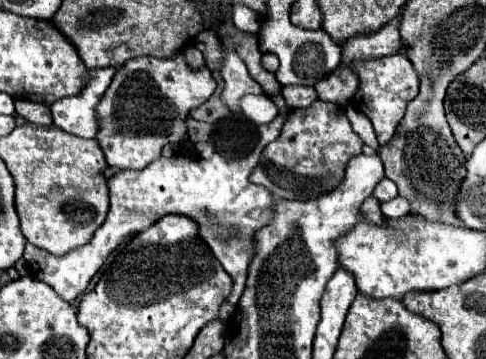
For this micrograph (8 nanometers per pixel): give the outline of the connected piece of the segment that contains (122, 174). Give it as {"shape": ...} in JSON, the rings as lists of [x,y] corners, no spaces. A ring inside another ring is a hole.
{"shape":[[[276,116],[270,124],[262,124],[258,144],[246,158],[240,158],[240,160],[228,160],[220,152],[216,152],[212,160],[204,160],[196,154],[172,154],[172,156],[156,158],[144,170],[120,170],[108,180],[108,188],[110,188],[108,216],[104,224],[94,232],[88,244],[76,250],[70,250],[62,256],[54,256],[34,244],[26,244],[24,258],[30,264],[32,276],[50,284],[54,292],[66,302],[72,302],[76,296],[80,296],[86,290],[92,276],[100,270],[104,260],[112,254],[112,250],[116,250],[116,246],[126,236],[138,234],[150,228],[154,222],[162,220],[166,214],[186,216],[198,222],[200,238],[210,246],[210,250],[214,252],[218,262],[224,266],[224,270],[234,278],[232,296],[227,298],[220,308],[220,317],[229,318],[236,312],[246,278],[248,278],[250,260],[256,254],[254,234],[258,228],[264,228],[274,220],[272,192],[258,184],[252,184],[250,174],[256,168],[266,144],[278,138],[280,130],[282,130],[282,116]],[[224,234],[226,234],[226,240],[222,238]]]}

